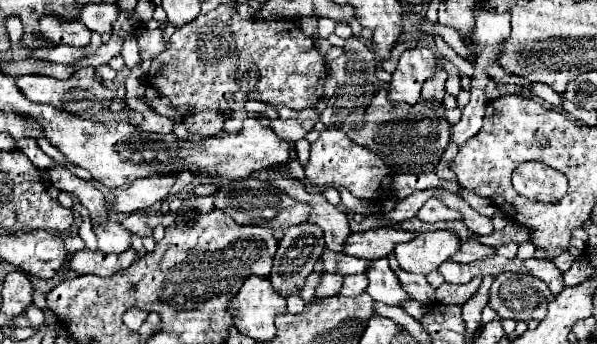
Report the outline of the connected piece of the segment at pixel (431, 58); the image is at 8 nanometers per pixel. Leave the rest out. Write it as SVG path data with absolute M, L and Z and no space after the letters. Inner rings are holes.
M427 47L407 49L399 57L397 71L389 81L389 101L405 101L415 105L419 101L423 83L433 77L435 67L441 65L441 55Z

